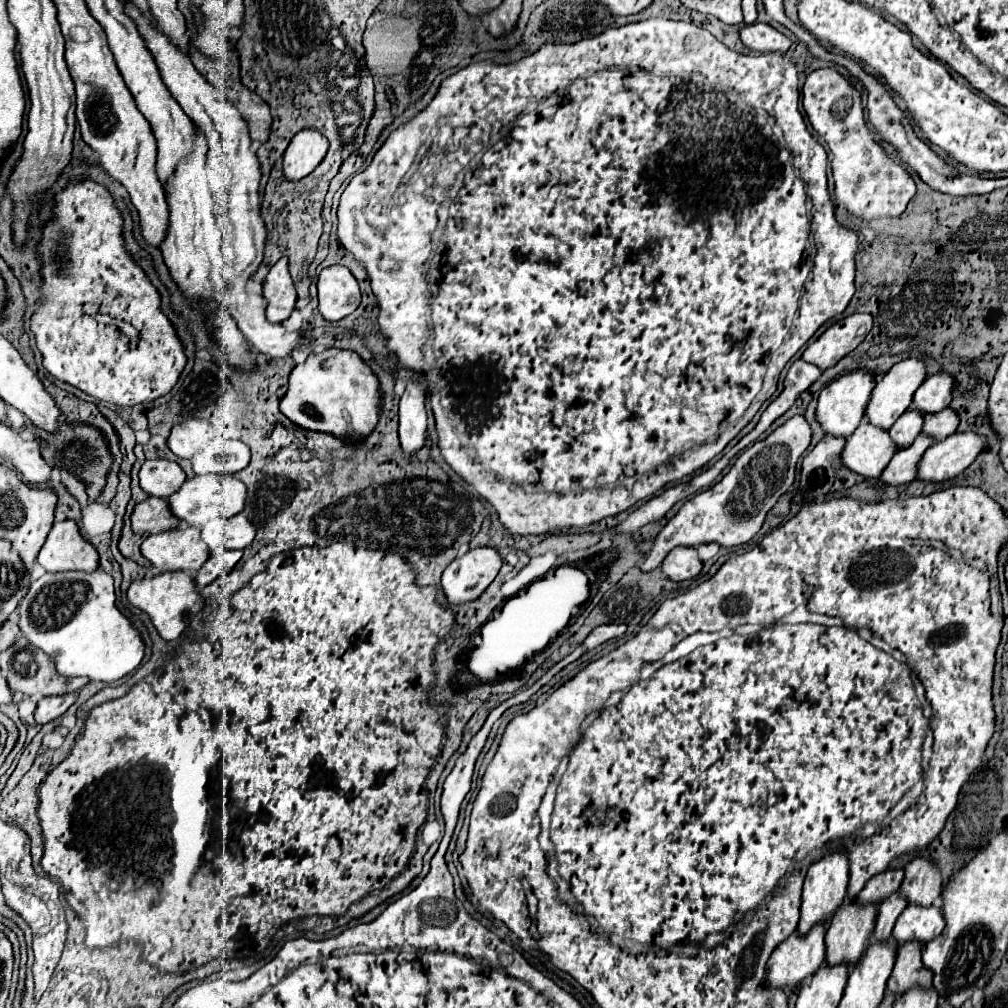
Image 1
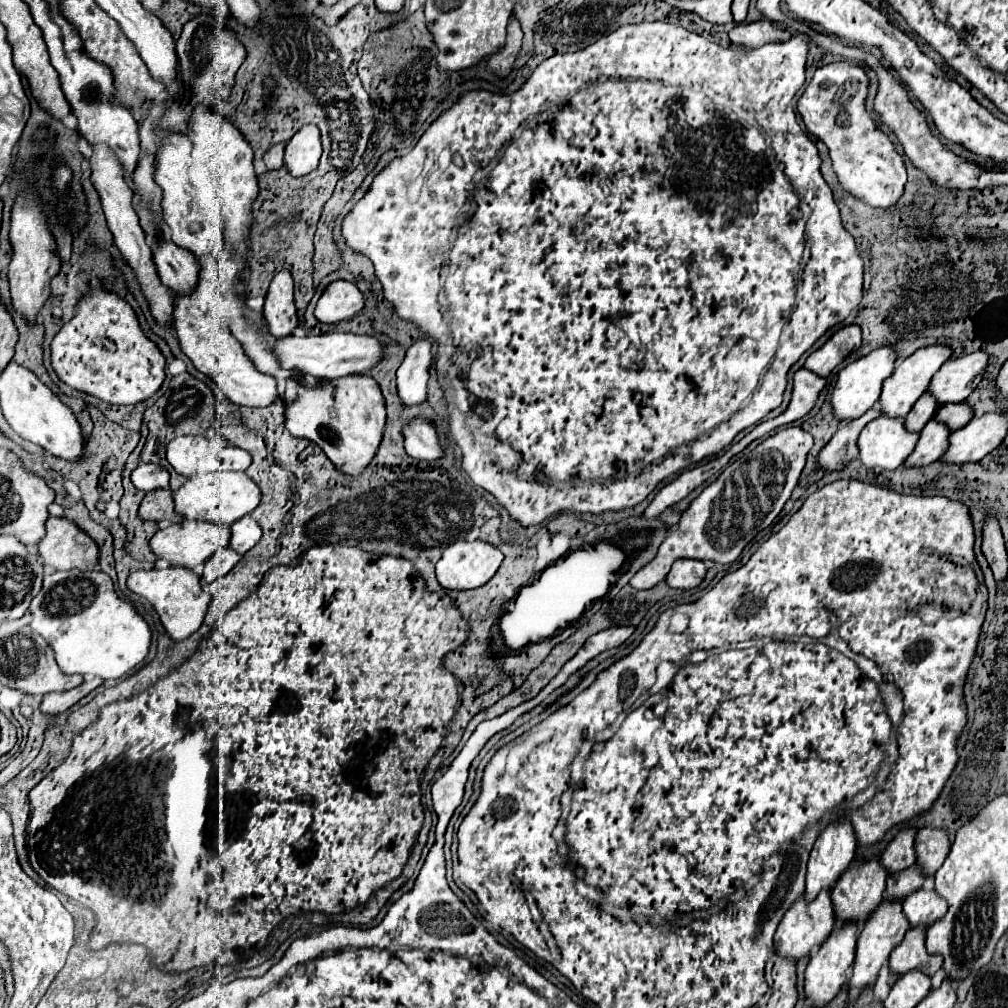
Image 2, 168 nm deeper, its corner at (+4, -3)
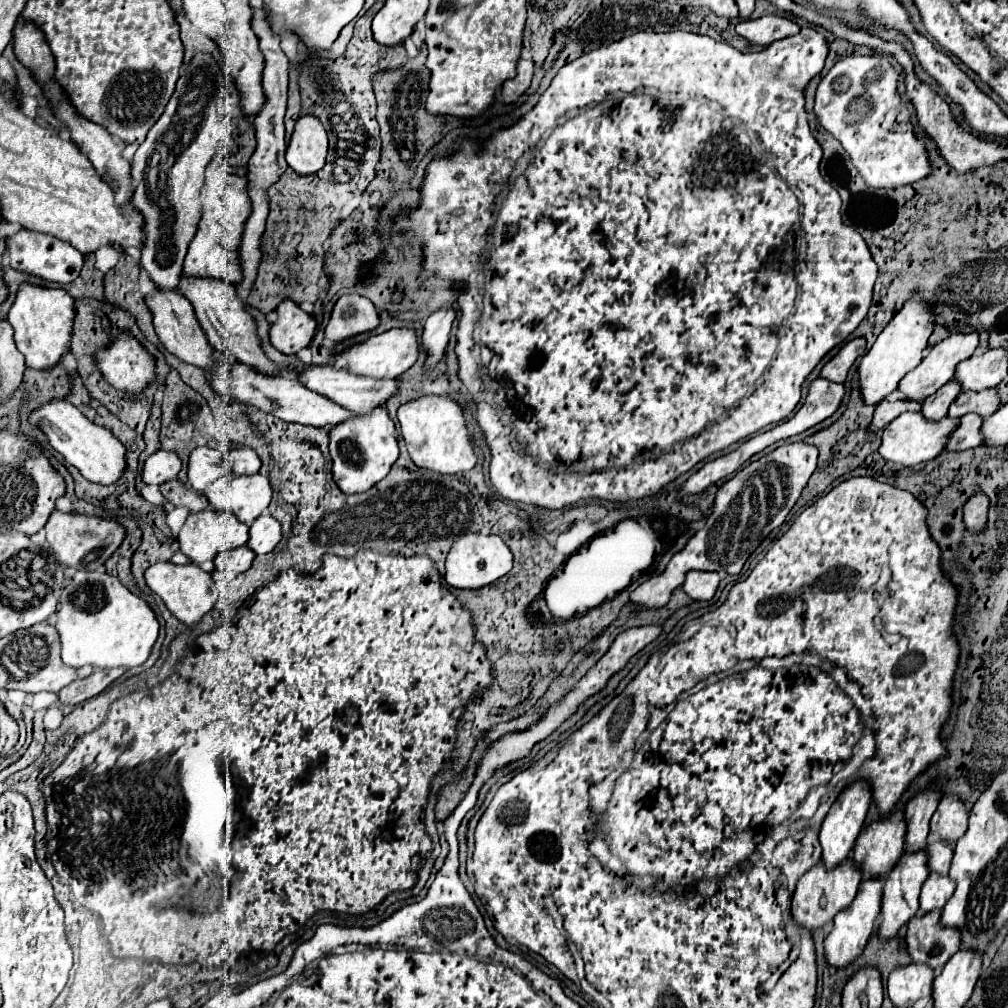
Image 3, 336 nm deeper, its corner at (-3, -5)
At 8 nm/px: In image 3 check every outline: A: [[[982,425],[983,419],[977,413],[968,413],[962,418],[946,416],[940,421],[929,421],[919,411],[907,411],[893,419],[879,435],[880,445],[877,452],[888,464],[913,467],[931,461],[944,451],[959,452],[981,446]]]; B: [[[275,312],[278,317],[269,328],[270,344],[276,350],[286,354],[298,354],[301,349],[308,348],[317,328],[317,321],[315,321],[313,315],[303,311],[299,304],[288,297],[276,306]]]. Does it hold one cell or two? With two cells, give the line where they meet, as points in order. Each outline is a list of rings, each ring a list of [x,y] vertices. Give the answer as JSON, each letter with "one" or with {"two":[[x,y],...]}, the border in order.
{"A":{"two":[[960,418],[955,429],[946,438],[944,450]]},"B":"one"}

